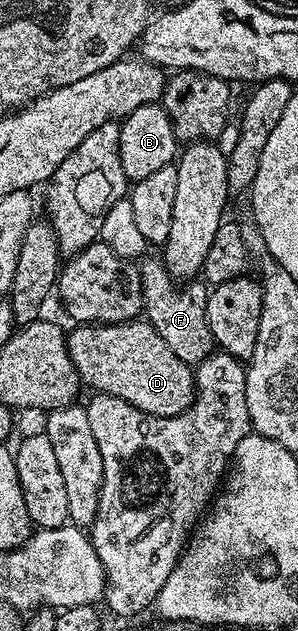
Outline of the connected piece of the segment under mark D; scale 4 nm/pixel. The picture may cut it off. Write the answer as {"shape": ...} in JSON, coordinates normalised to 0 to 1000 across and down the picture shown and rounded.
{"shape":[[[487,504],[419,507],[409,513],[262,513],[232,521],[221,532],[221,553],[242,567],[262,601],[319,623],[346,621],[403,631],[456,650],[513,659],[601,659],[651,640],[658,626],[658,590],[577,558],[564,542],[523,526],[513,515]]]}

